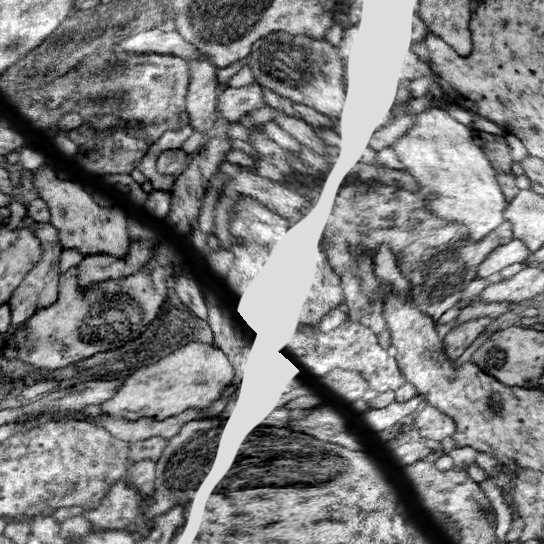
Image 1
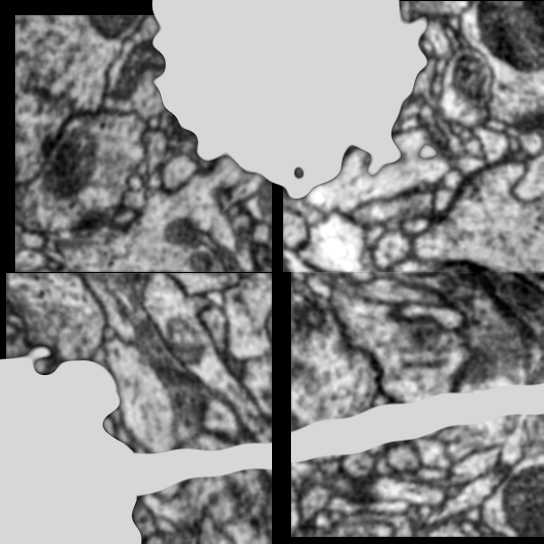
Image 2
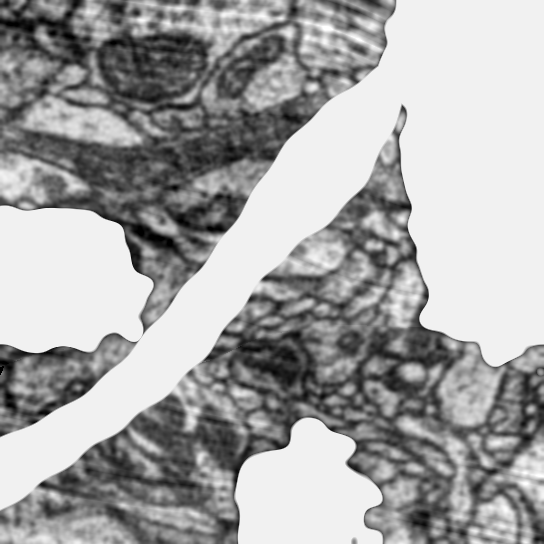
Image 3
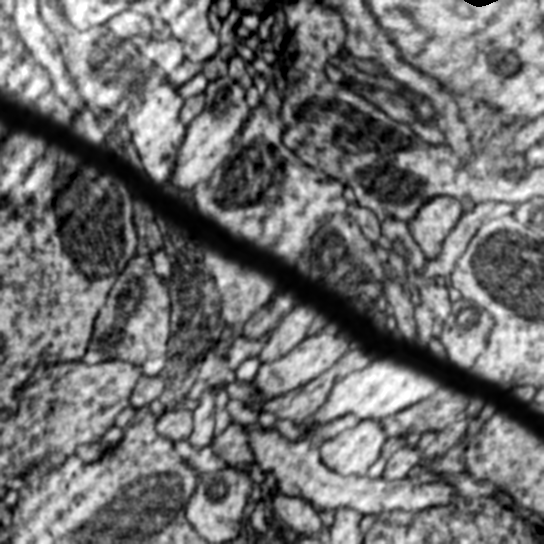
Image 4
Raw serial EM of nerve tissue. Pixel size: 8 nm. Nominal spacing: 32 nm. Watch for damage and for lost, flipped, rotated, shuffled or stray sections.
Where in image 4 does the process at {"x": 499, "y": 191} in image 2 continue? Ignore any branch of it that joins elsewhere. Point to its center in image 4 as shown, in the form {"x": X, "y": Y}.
{"x": 543, "y": 470}

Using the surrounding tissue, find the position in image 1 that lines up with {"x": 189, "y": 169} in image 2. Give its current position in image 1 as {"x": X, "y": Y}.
{"x": 429, "y": 413}

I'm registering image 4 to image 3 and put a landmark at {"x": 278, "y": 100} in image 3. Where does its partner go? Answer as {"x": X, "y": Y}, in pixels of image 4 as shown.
{"x": 165, "y": 333}

